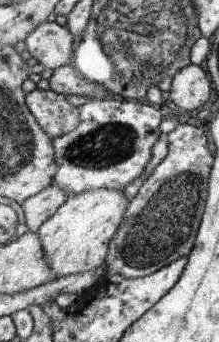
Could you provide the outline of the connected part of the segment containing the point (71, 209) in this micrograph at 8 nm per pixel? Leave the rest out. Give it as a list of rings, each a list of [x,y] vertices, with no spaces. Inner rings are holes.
[[[92,189],[70,197],[57,213],[42,223],[39,235],[43,238],[44,253],[58,278],[76,273],[89,273],[107,263],[111,243],[127,216],[129,205],[120,189]]]

